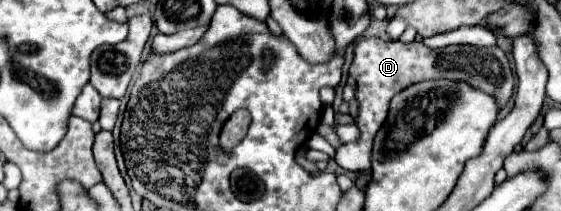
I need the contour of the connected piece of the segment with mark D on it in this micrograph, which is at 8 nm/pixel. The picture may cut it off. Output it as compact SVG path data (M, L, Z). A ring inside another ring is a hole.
M364 38L354 46L354 60L350 64L350 76L356 80L356 100L358 100L356 126L360 128L360 138L354 144L342 144L336 150L334 160L344 170L354 170L354 172L362 172L370 168L372 140L388 116L388 104L392 96L396 96L404 88L416 82L436 80L436 78L464 80L466 84L472 84L472 88L480 88L482 92L488 92L496 100L498 108L506 106L506 102L512 96L512 88L514 88L514 76L510 70L510 62L498 46L492 46L492 48L476 48L476 46L428 48L416 40L410 44L404 44L400 40L384 42L380 38Z

